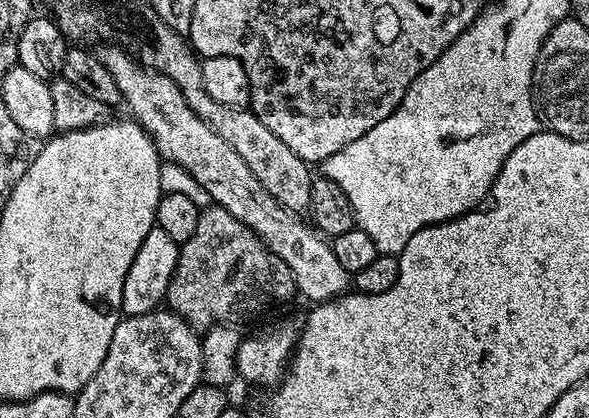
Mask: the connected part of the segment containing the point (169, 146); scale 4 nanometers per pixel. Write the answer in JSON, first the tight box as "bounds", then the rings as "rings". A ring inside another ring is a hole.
{"bounds":[97,43,349,303],"rings":[[[111,43],[108,46],[108,49],[98,50],[97,55],[101,63],[109,67],[109,75],[113,75],[117,87],[121,87],[122,104],[131,112],[128,114],[151,137],[160,158],[185,167],[185,171],[205,187],[214,204],[248,225],[271,253],[285,263],[287,272],[295,277],[296,290],[304,293],[311,303],[330,301],[342,294],[348,288],[349,274],[341,263],[337,263],[337,255],[333,255],[330,244],[300,214],[290,213],[261,187],[261,183],[257,183],[253,171],[245,167],[241,155],[233,151],[231,144],[221,139],[205,119],[193,115],[193,107],[185,103],[185,97],[171,79],[140,65],[118,45]]]}

